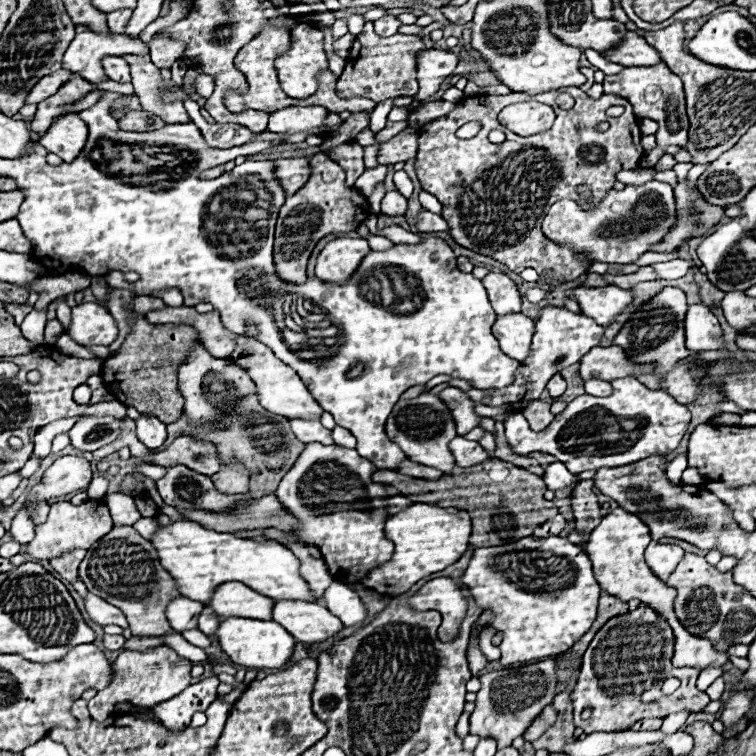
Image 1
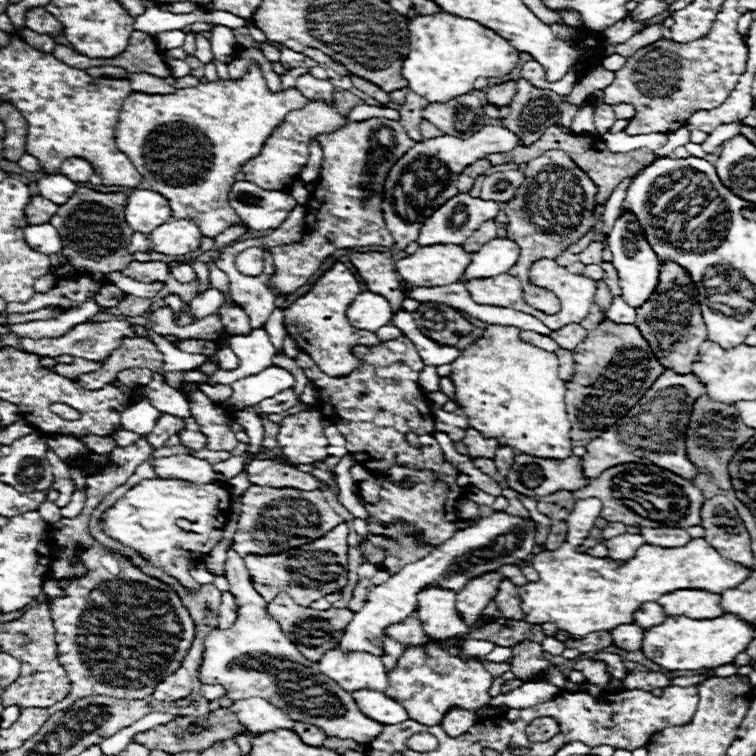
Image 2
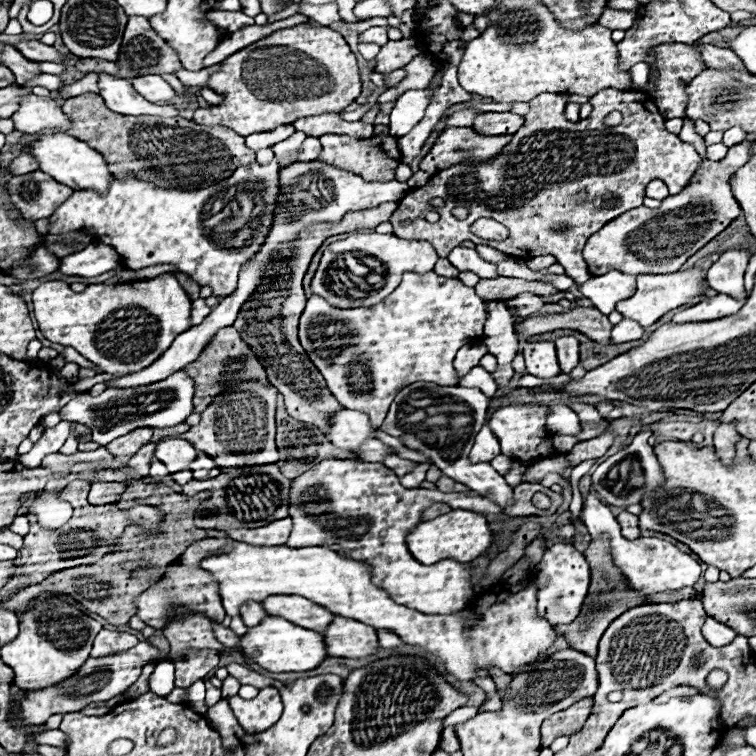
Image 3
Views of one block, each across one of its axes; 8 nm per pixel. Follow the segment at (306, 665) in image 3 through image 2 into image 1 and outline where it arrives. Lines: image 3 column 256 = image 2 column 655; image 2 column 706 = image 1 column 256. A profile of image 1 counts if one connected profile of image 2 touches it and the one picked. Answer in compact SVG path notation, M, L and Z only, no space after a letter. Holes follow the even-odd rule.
M238 616L224 618L214 636L216 636L222 652L228 654L232 662L246 666L246 668L256 668L256 670L284 666L288 662L288 658L292 656L292 650L296 644L296 640L278 622L238 618Z

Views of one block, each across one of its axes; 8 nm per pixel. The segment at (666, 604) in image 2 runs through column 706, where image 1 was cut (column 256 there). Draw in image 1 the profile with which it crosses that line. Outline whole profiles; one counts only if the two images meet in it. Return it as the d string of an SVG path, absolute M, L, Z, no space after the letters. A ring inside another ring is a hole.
M226 582L214 590L212 602L208 602L208 606L212 606L222 618L232 614L242 618L272 618L274 600L240 582Z

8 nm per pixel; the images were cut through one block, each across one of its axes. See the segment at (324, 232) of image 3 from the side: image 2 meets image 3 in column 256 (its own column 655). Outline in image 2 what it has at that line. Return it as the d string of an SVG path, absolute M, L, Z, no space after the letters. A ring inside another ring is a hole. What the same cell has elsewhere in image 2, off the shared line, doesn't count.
M664 262L660 266L660 280L656 290L650 294L648 302L638 308L638 316L634 326L642 332L646 342L650 344L658 362L676 374L688 374L694 356L700 350L700 344L706 340L706 326L700 314L696 286L690 280L690 274L678 262ZM656 332L670 334L670 336L656 336Z

